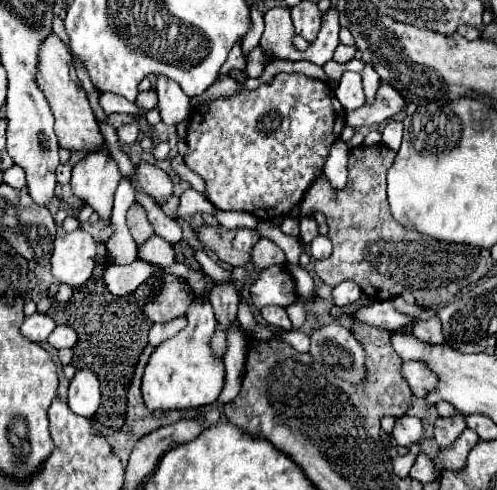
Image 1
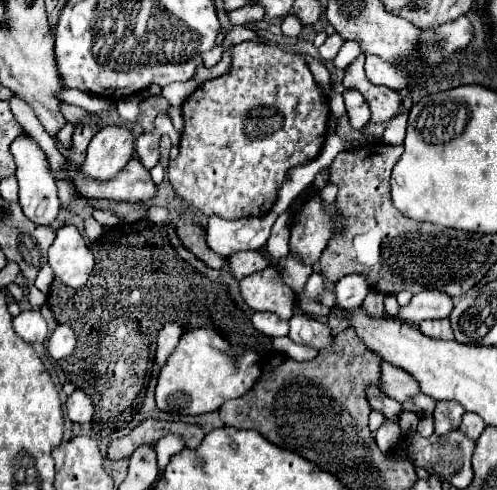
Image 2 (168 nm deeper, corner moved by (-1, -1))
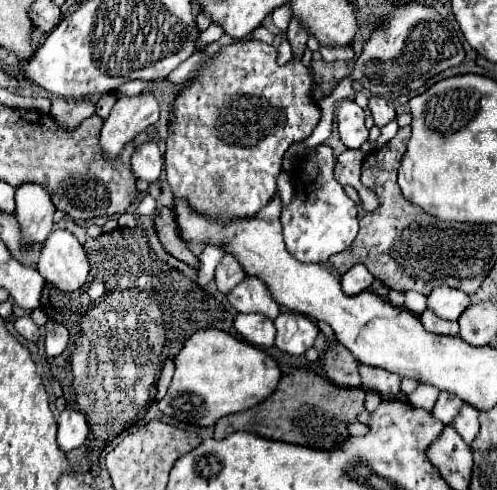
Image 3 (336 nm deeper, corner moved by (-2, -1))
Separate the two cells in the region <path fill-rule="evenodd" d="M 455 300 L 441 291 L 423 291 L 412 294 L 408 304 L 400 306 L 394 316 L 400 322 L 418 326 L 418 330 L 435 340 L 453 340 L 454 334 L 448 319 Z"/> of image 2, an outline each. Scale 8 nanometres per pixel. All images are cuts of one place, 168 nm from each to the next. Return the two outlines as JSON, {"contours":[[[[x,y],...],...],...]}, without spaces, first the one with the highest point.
{"contours":[[[[441,291],[419,292],[412,294],[408,304],[398,308],[394,318],[413,326],[420,325],[425,319],[448,318],[454,302],[454,299],[447,294],[441,294]]],[[[448,318],[441,319],[425,319],[418,325],[418,330],[435,340],[453,340],[454,334]]]]}

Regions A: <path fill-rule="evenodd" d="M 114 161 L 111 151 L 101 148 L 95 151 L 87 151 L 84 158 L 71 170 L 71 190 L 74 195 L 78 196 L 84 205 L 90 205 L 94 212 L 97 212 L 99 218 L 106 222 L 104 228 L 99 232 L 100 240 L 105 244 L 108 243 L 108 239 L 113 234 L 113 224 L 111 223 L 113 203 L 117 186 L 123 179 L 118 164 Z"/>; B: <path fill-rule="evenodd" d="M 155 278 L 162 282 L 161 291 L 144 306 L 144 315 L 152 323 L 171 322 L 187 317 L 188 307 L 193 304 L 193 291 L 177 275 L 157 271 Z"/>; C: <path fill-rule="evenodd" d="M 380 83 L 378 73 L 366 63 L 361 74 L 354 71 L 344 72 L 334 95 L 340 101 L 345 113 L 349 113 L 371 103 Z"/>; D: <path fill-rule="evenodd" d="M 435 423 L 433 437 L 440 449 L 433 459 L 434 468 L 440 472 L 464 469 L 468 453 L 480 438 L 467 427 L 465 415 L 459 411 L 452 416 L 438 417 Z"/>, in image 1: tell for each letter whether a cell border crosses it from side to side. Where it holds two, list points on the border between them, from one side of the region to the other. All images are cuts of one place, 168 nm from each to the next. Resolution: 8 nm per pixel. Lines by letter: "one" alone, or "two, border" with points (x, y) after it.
A: one
B: one
C: two, border (361, 74), (362, 89), (368, 103)
D: two, border (467, 427), (450, 445), (440, 448)

